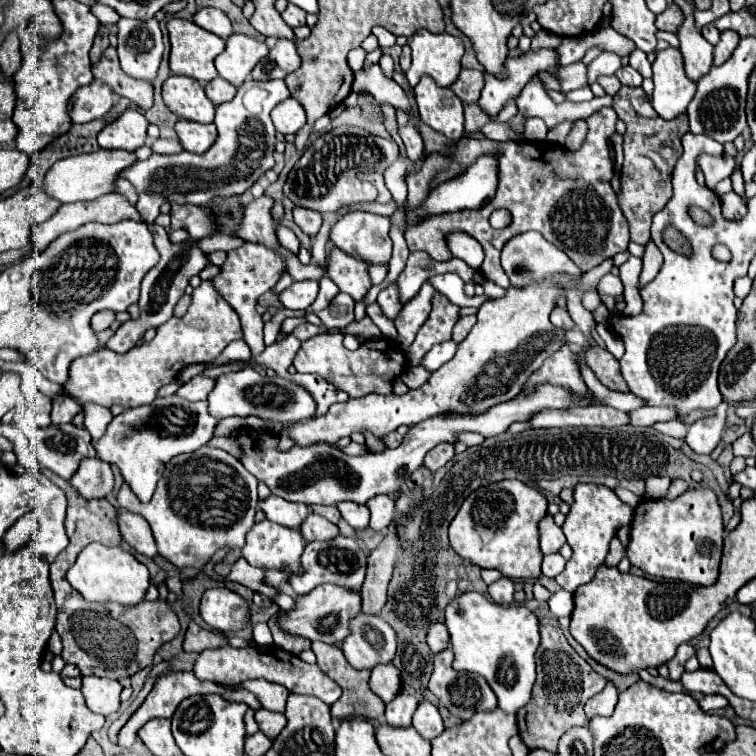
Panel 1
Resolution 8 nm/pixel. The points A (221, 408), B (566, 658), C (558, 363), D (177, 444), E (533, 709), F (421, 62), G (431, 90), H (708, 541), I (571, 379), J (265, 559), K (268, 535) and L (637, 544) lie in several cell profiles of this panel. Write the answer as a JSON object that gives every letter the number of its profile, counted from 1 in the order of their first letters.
{"A":1,"B":2,"C":3,"D":4,"E":2,"F":5,"G":6,"H":7,"I":3,"J":8,"K":8,"L":7}

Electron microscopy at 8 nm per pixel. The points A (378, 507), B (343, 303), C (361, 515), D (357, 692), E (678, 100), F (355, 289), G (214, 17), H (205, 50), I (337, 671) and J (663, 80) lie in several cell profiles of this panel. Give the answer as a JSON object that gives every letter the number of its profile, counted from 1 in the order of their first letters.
{"A":1,"B":2,"C":3,"D":4,"E":5,"F":6,"G":7,"H":8,"I":4,"J":5}

